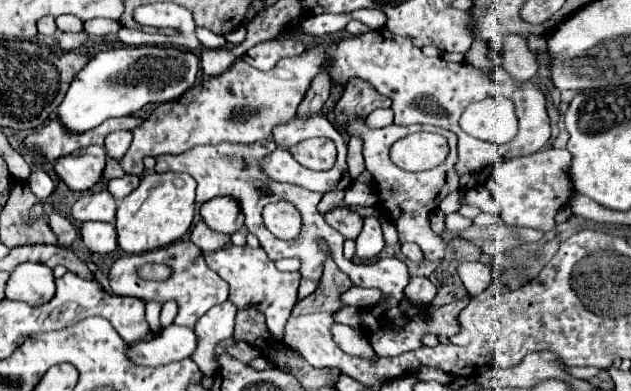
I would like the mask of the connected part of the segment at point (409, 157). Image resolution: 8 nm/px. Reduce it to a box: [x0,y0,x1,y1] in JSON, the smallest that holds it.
[391,132,449,172]

